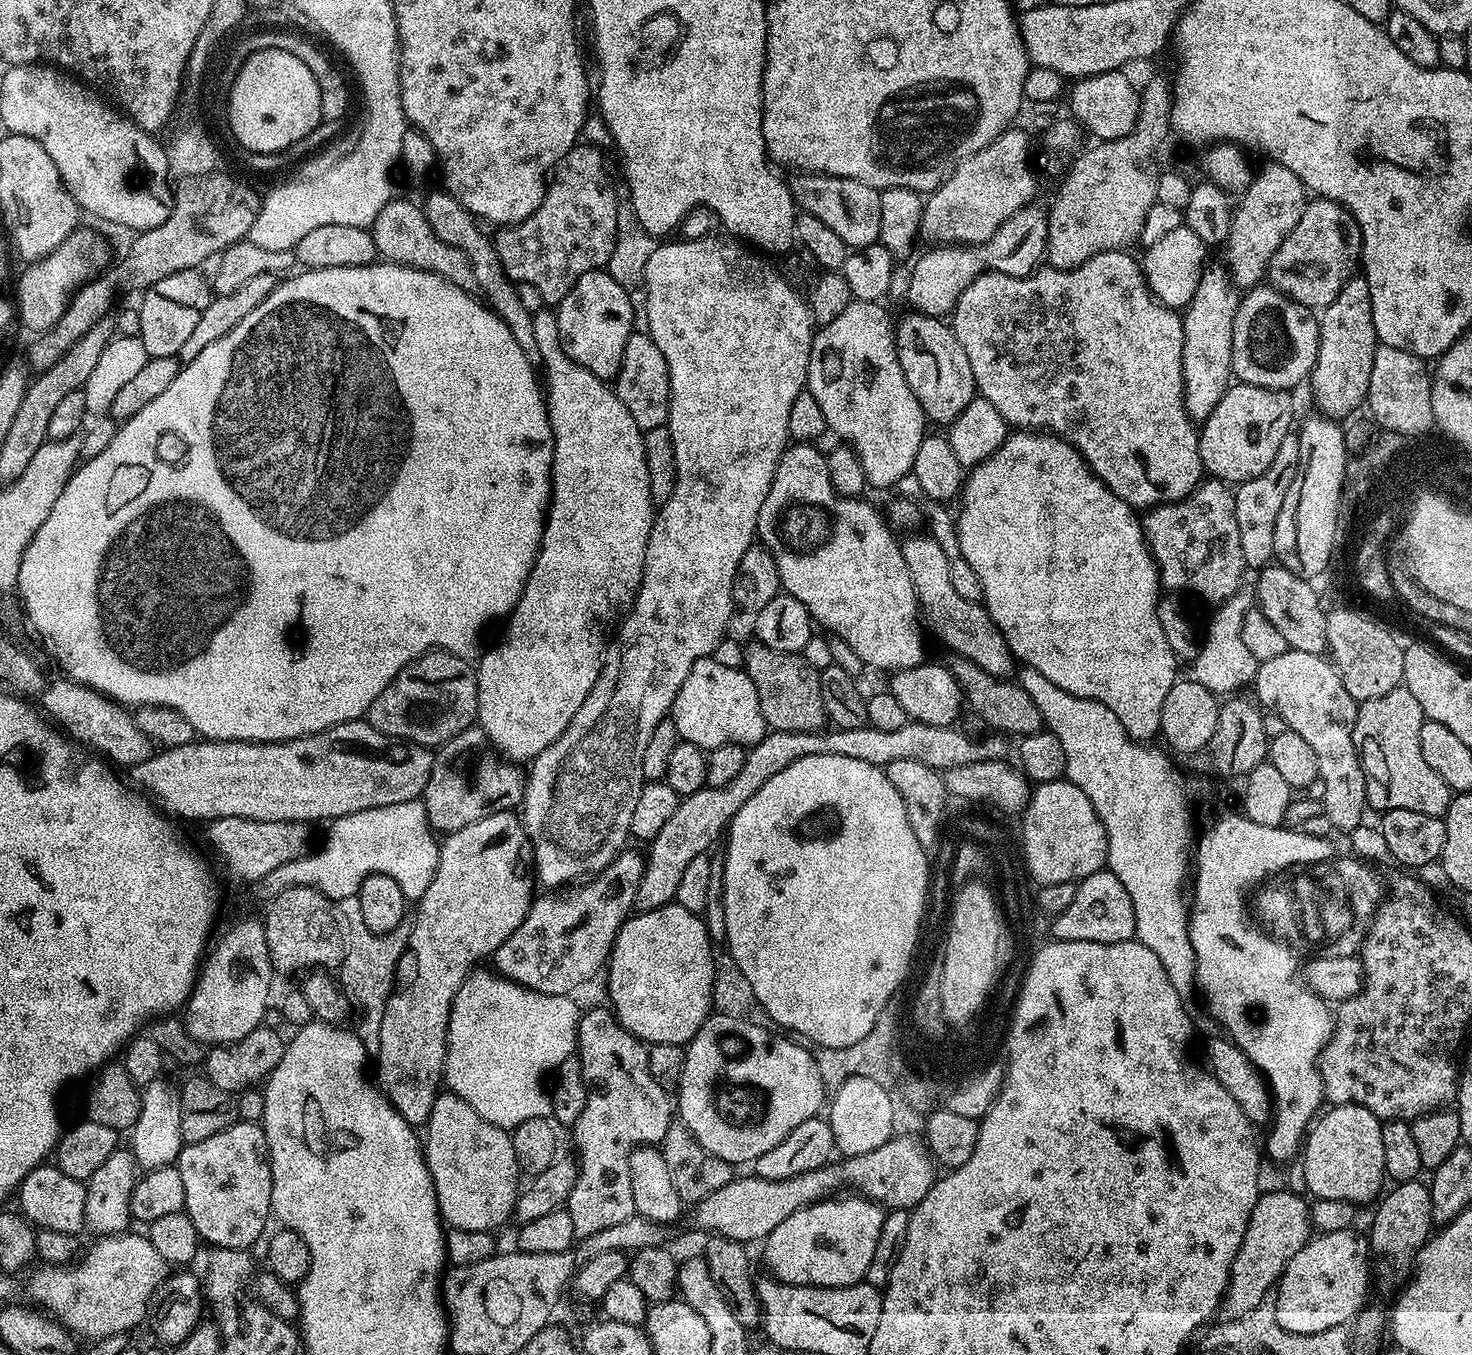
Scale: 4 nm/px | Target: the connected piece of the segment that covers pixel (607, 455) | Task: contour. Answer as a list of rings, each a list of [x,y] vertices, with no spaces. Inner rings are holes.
[[[541,310],[532,317],[534,322],[534,339],[538,341],[538,350],[542,350],[542,388],[546,393],[548,405],[548,421],[552,423],[552,499],[548,501],[548,511],[544,521],[544,533],[540,539],[540,549],[536,555],[534,566],[528,575],[526,586],[520,595],[512,612],[506,618],[508,624],[504,628],[504,637],[479,657],[480,664],[476,668],[476,685],[478,686],[478,717],[479,727],[484,729],[487,743],[503,759],[509,762],[531,762],[542,750],[546,750],[564,733],[566,726],[578,714],[582,702],[586,702],[586,694],[594,690],[594,682],[598,682],[600,670],[606,655],[606,639],[604,635],[612,623],[615,625],[631,609],[636,593],[640,591],[640,583],[644,577],[644,563],[646,562],[646,546],[650,538],[650,530],[654,519],[654,501],[650,494],[650,478],[646,470],[646,454],[644,453],[644,433],[640,431],[638,422],[630,418],[630,410],[622,406],[615,391],[605,381],[600,380],[590,370],[578,366],[564,351],[560,342],[560,331],[556,321],[556,312]]]

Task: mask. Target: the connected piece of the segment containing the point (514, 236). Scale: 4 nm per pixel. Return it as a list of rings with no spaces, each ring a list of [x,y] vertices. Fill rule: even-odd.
[[[577,143],[552,169],[538,210],[534,210],[534,214],[522,222],[501,227],[497,231],[500,233],[494,236],[496,253],[508,277],[517,285],[535,286],[538,294],[542,294],[545,305],[559,305],[582,274],[603,269],[610,254],[614,254],[614,242],[618,234],[618,197],[608,181],[604,156],[605,153],[593,144]]]

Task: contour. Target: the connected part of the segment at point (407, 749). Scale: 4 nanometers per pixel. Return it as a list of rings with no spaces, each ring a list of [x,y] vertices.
[[[359,719],[327,728],[313,736],[279,740],[276,744],[200,738],[191,744],[157,751],[146,762],[135,765],[131,772],[133,778],[153,796],[151,799],[174,818],[181,816],[184,820],[203,822],[213,818],[254,818],[258,822],[331,822],[346,814],[421,799],[430,778],[433,759],[431,747],[396,740]]]

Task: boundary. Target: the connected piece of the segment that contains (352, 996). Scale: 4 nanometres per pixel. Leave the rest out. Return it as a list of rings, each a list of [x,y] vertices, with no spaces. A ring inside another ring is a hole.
[[[359,895],[351,896],[348,901],[341,903],[338,912],[346,929],[344,957],[338,966],[338,973],[340,972],[338,982],[349,1001],[353,1005],[370,1008],[372,1020],[378,1022],[394,990],[392,983],[396,980],[396,967],[399,966],[403,956],[405,959],[406,949],[410,944],[409,929],[401,926],[389,932],[372,932],[363,923]]]

